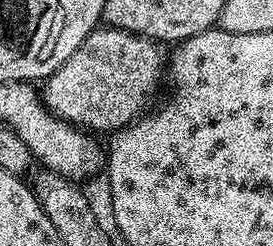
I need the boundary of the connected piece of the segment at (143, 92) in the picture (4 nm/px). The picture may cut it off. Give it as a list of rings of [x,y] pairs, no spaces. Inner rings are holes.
[[[98,27],[83,39],[79,51],[67,59],[50,77],[43,82],[43,100],[53,116],[70,121],[94,134],[112,134],[114,129],[124,129],[133,124],[150,108],[149,100],[157,93],[157,84],[163,81],[162,46],[149,37],[141,37],[138,33],[128,33],[112,27]]]

